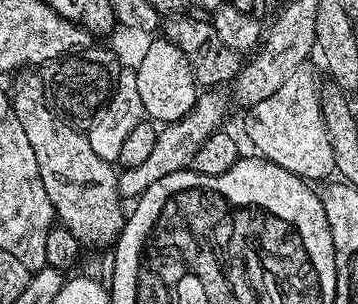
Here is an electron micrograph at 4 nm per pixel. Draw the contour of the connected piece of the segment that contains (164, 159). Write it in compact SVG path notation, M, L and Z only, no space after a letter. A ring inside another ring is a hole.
M209 90L207 94L200 93L197 100L182 119L177 122L166 123L157 134L155 147L151 155L141 166L122 169L118 175L117 189L124 199L135 200L138 196L154 185L159 178L165 178L169 174L177 173L188 169L193 162L195 151L207 140L211 133L220 129L223 120L221 112L221 98Z

